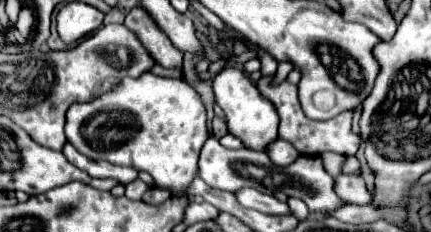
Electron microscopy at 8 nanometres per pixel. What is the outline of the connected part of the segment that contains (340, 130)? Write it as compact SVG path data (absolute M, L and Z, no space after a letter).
M262 76L256 82L256 88L262 92L262 96L266 96L278 108L278 114L280 114L278 134L280 134L280 138L288 140L304 156L320 156L322 152L328 152L328 150L340 152L344 156L354 156L358 152L360 136L356 136L350 128L352 126L352 110L346 110L330 120L310 120L300 108L298 86L290 84L288 80L280 82L280 84L272 84L272 80L274 80L274 76Z

